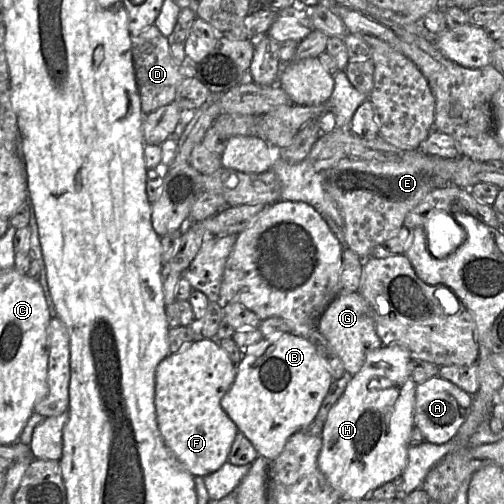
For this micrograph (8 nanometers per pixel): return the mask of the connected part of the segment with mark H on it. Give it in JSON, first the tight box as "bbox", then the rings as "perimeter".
{"bbox":[318,346,417,498],"perimeter":[[[382,346],[370,351],[360,371],[353,375],[342,396],[330,409],[322,431],[318,466],[342,498],[365,498],[377,487],[402,475],[407,463],[408,438],[415,427],[417,384],[411,374],[412,362],[409,351],[402,346]]]}

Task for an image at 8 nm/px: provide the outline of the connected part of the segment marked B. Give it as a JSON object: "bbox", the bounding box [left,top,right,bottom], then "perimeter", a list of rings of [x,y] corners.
{"bbox":[220,333,333,461],"perimeter":[[[293,333],[278,334],[272,338],[263,338],[243,355],[237,365],[235,380],[220,404],[236,424],[238,431],[253,444],[258,455],[273,461],[292,435],[313,422],[333,380],[329,368],[308,337]]]}

